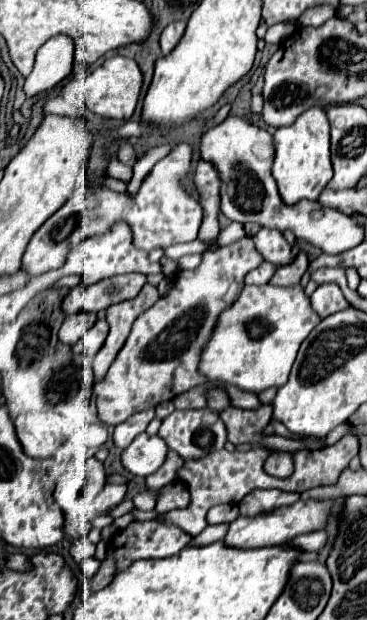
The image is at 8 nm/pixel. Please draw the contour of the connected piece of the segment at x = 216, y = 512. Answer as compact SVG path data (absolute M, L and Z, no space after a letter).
M236 504L216 505L207 514L207 521L210 525L230 524L238 516L238 506Z

